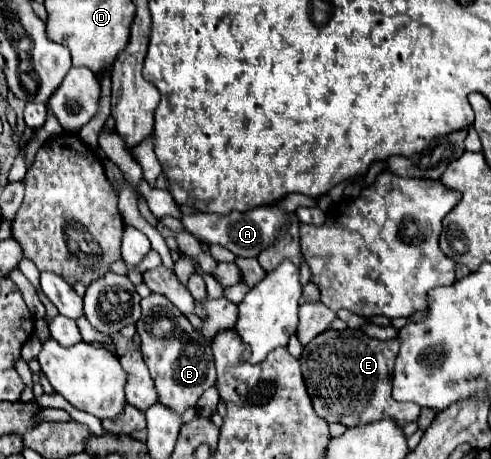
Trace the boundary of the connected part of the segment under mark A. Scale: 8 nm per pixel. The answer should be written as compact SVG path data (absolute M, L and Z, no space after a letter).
M263 205L263 207L249 209L245 213L231 211L229 215L213 215L213 213L197 213L197 215L189 215L189 217L183 215L181 223L183 223L185 231L195 235L197 239L203 239L209 245L213 245L213 243L223 245L229 251L233 251L237 257L257 257L263 249L267 249L277 239L277 233L287 223L287 217L285 217L283 209Z

